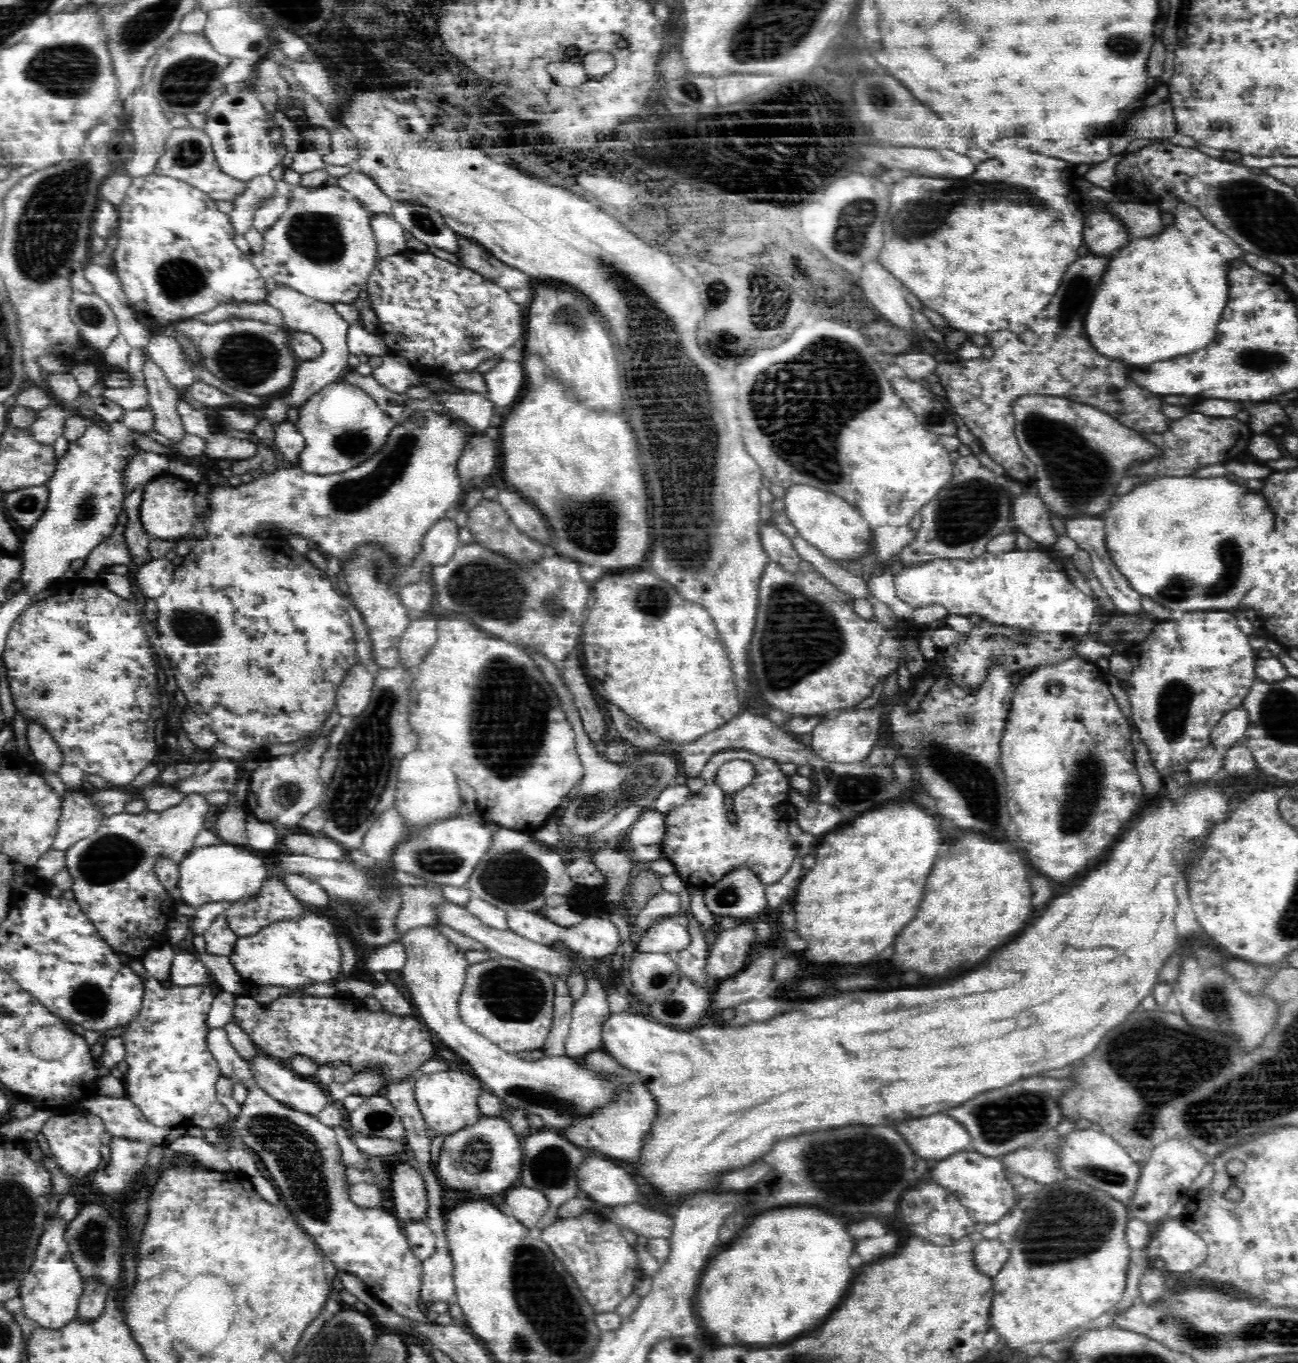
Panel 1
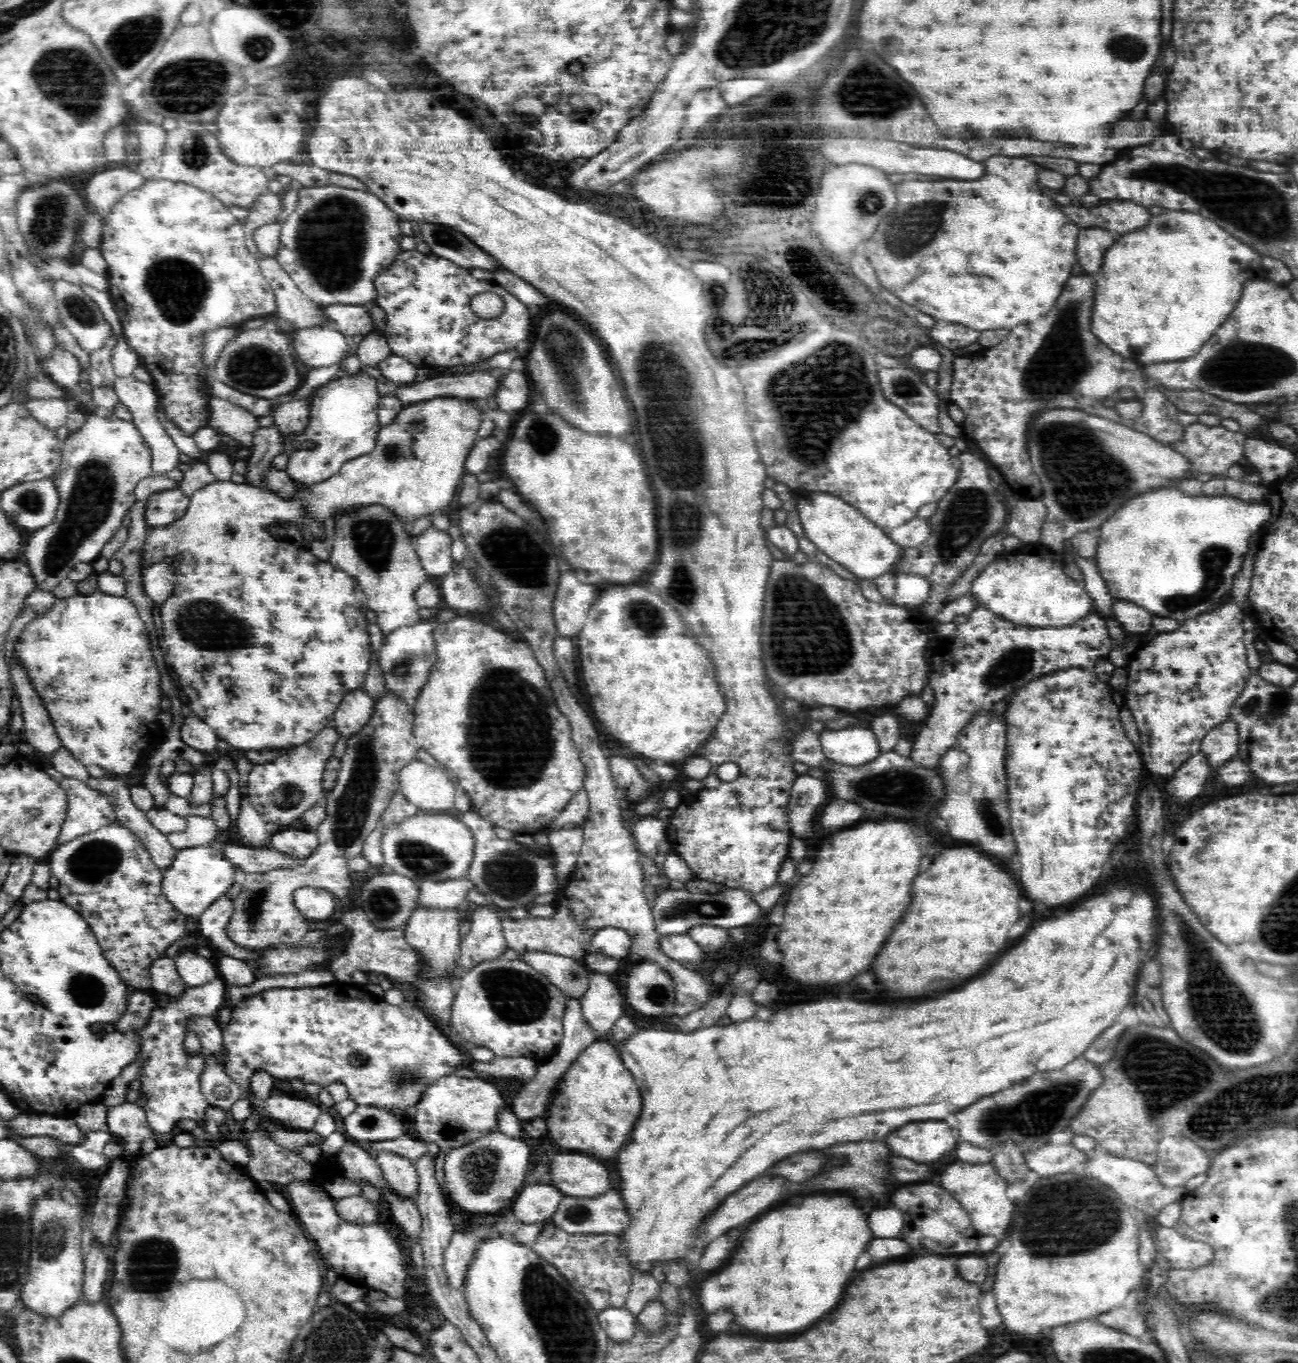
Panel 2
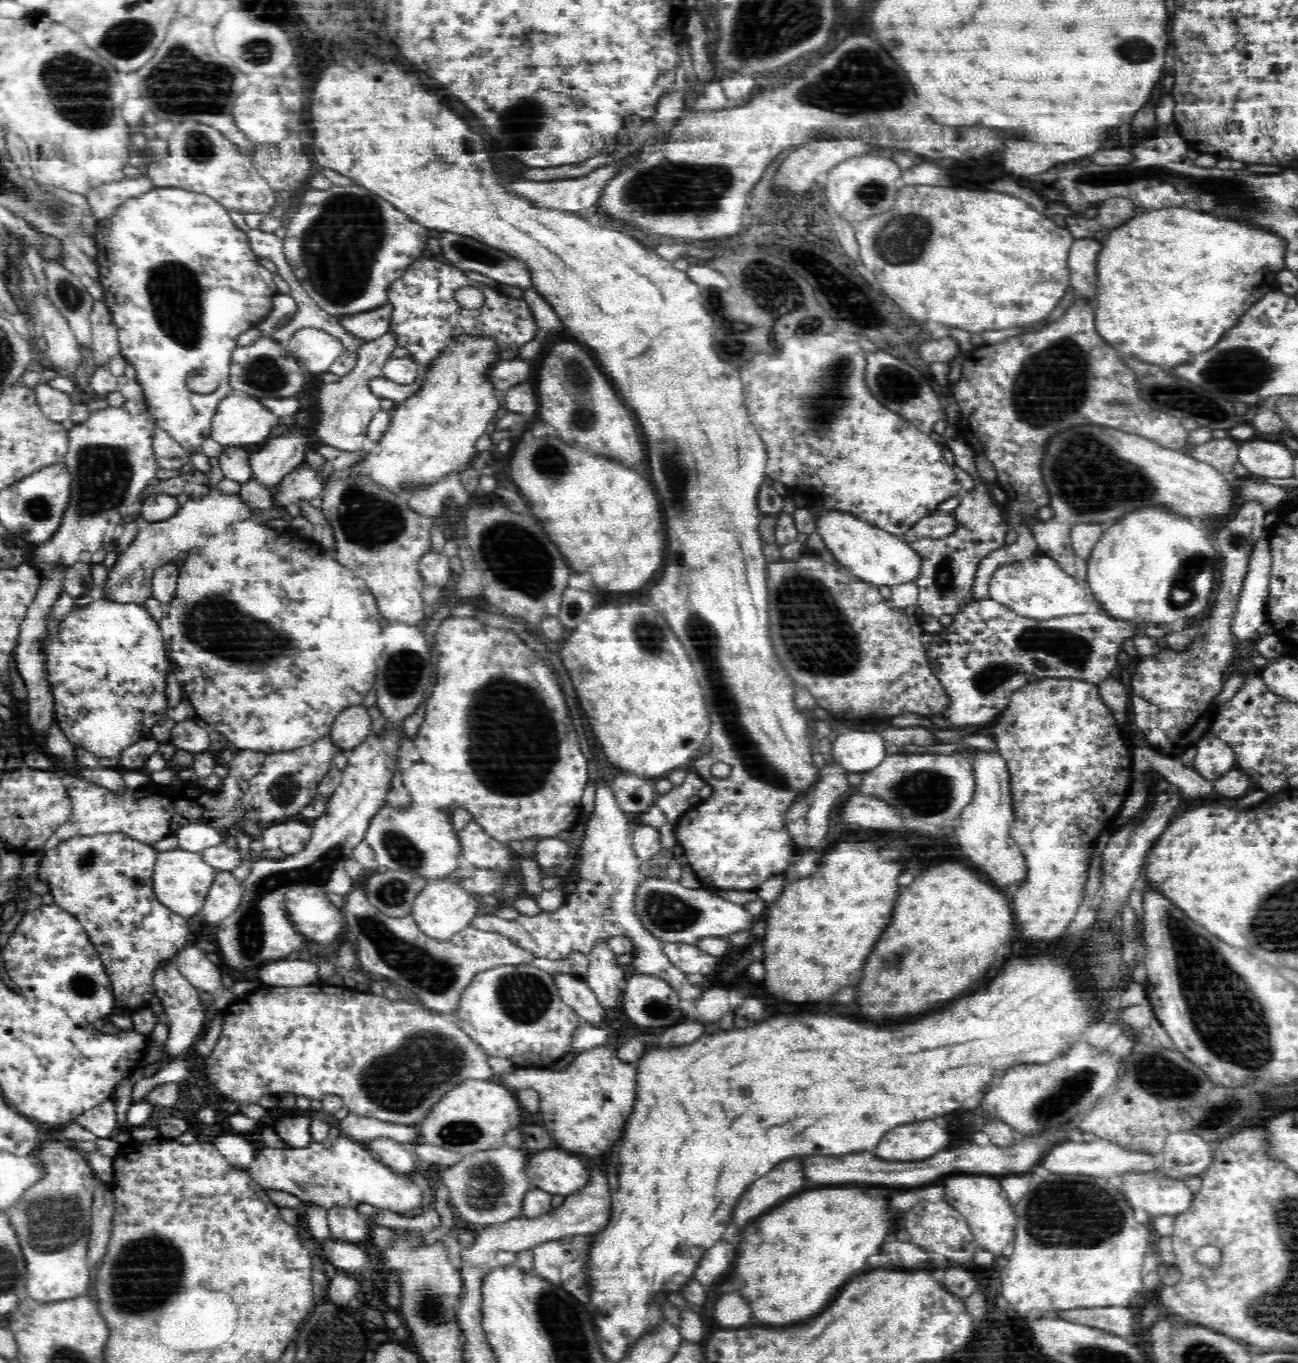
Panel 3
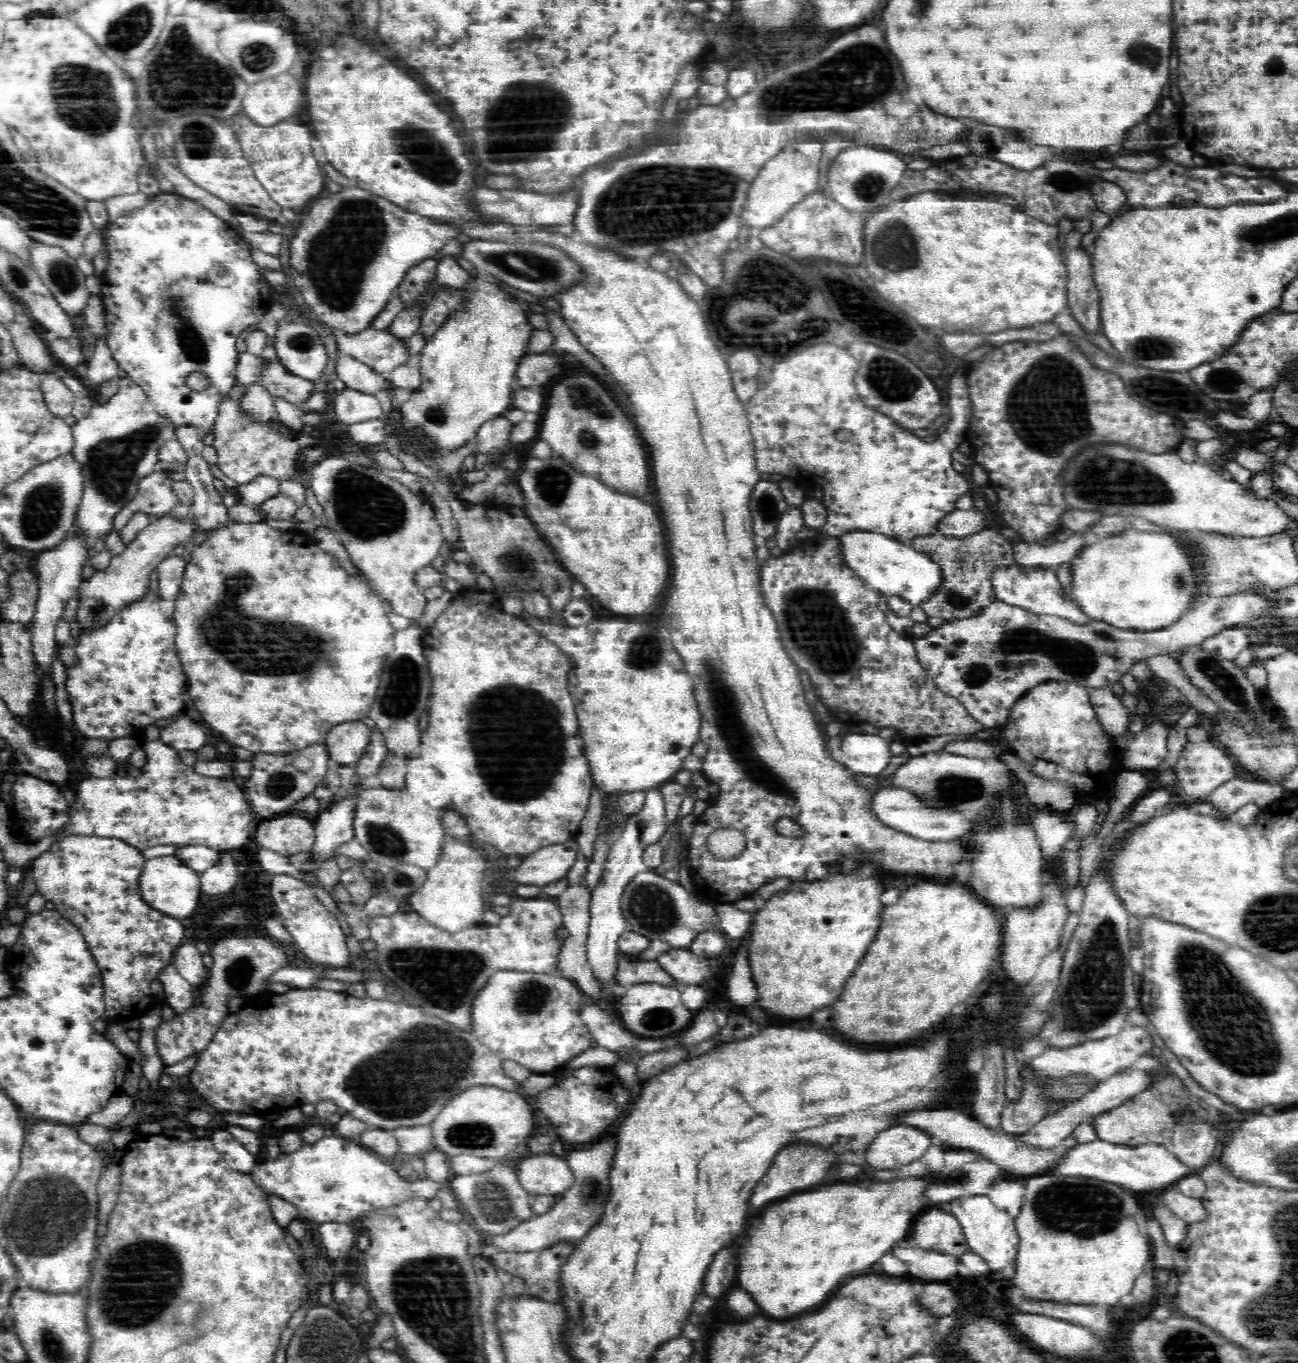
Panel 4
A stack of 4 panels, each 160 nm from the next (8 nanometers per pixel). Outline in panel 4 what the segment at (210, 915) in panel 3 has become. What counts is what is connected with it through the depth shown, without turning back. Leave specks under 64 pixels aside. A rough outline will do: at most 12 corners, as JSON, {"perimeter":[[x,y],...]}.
{"perimeter":[[230,852],[199,873],[201,891],[231,891],[239,879]]}

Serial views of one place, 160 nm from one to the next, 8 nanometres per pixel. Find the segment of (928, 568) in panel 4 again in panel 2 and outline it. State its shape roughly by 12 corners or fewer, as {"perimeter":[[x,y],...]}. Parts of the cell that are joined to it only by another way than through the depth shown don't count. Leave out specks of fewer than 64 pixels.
{"perimeter":[[838,497],[796,509],[804,534],[861,579],[900,573],[906,547]]}

